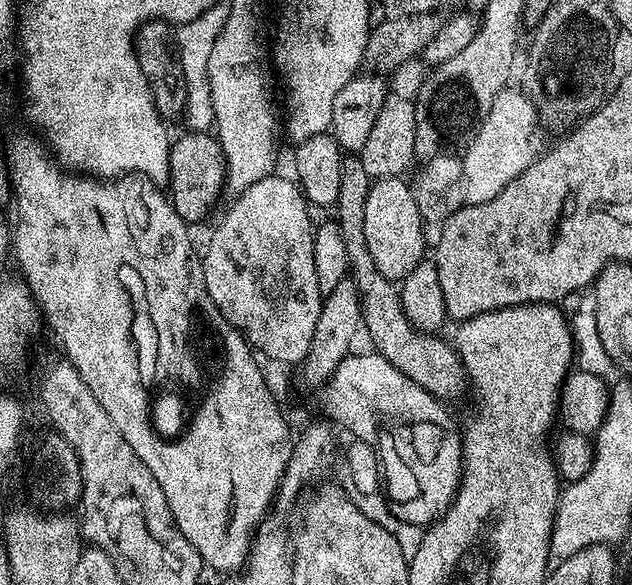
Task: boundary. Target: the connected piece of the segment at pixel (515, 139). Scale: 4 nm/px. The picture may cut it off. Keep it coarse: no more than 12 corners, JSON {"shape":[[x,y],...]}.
{"shape":[[507,86],[465,145],[466,200],[488,202],[543,151],[537,108]]}

